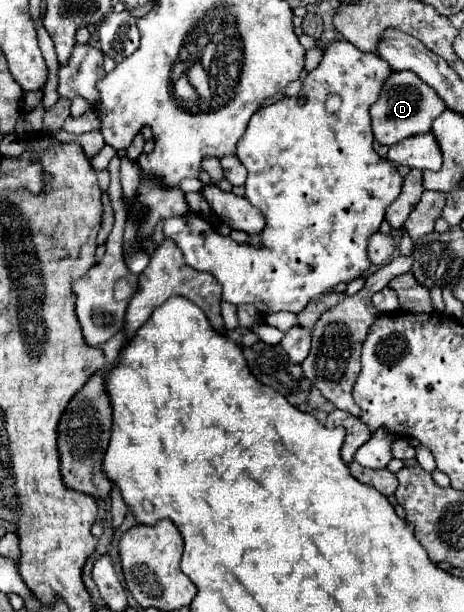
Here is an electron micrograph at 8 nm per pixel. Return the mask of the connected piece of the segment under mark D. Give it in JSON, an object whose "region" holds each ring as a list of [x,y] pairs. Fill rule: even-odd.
{"region":[[[408,70],[392,72],[384,80],[380,98],[370,108],[374,138],[384,146],[392,146],[404,138],[428,134],[434,118],[440,116],[444,108],[446,108],[444,102],[440,102],[440,98],[436,98],[436,90],[432,90],[432,86],[424,86],[422,78],[416,78],[416,74],[412,74]]]}

